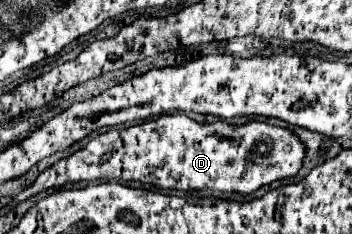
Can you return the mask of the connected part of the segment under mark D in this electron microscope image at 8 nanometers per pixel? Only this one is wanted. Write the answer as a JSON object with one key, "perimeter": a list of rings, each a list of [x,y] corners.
{"perimeter":[[[182,113],[160,115],[152,121],[144,121],[144,123],[126,127],[122,131],[110,129],[110,131],[94,137],[84,149],[72,153],[70,157],[60,159],[58,163],[54,163],[46,171],[42,171],[36,177],[36,181],[20,193],[20,201],[28,199],[32,195],[38,195],[42,191],[48,191],[48,189],[60,189],[60,187],[74,183],[74,181],[88,181],[90,183],[90,181],[98,181],[98,179],[136,181],[142,185],[154,185],[158,189],[180,189],[180,191],[216,189],[222,193],[236,191],[236,193],[248,195],[248,193],[260,189],[262,185],[270,185],[274,181],[296,175],[298,169],[302,167],[302,159],[304,159],[304,145],[286,127],[268,125],[262,121],[250,121],[244,125],[228,125],[226,121],[199,123],[182,115]]]}

